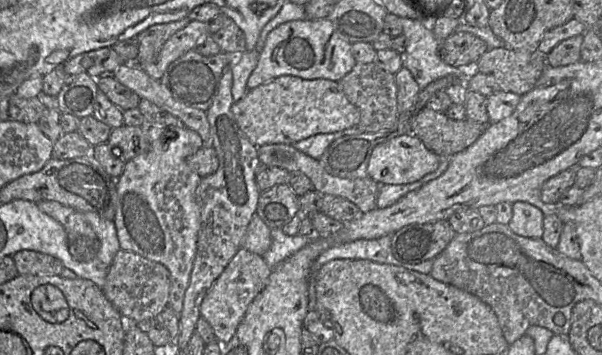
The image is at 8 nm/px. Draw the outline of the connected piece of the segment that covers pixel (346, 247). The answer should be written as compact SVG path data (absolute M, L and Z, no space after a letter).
M392 235L376 239L359 239L339 244L324 251L313 263L308 276L308 310L316 311L316 275L327 262L335 259L370 260L380 264L401 266L422 274L429 274L433 267L433 259L419 264L411 264L398 260L391 249Z

